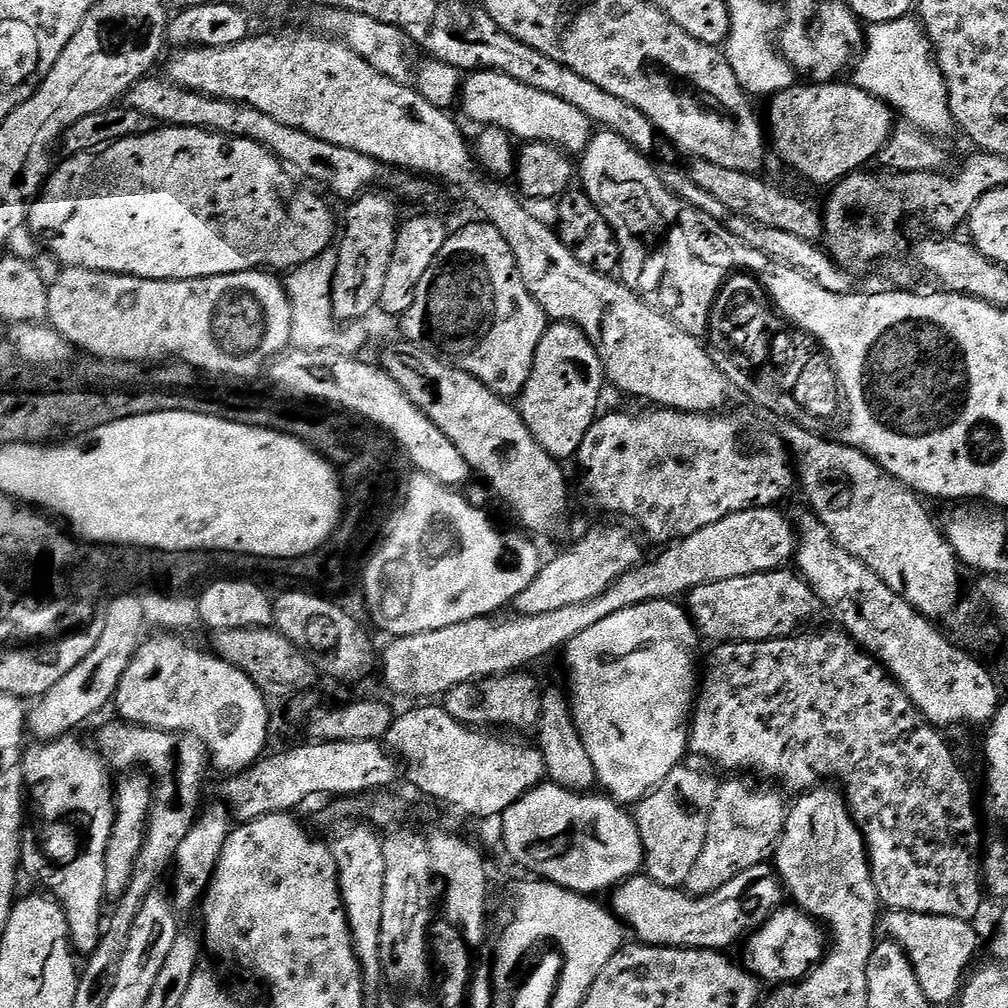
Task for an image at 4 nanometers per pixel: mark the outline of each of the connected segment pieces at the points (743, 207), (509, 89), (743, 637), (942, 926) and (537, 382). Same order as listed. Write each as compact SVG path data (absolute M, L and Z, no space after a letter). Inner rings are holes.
M696 160L690 168L692 180L702 190L714 194L718 202L728 207L732 216L743 216L745 220L761 224L762 226L774 226L774 230L782 230L786 234L794 234L803 240L819 241L824 235L824 222L819 207L811 208L804 200L759 180L759 175L738 170L726 170L726 166L714 166L714 162Z
M501 72L471 73L459 91L458 108L479 126L500 128L520 142L537 140L553 144L569 154L584 153L594 135L592 121L578 110L578 106L570 106L570 102L562 102L562 98L546 94L546 90L534 90L534 86L514 82L514 78Z
M783 566L777 568L776 571L752 573L746 577L730 578L728 581L715 581L713 584L699 585L697 588L689 591L686 596L686 600L688 600L688 604L686 603L686 611L688 615L691 616L692 622L696 626L697 633L699 633L705 641L716 640L712 642L715 642L717 645L731 644L733 642L738 644L753 644L754 642L762 642L763 640L781 640L787 636L797 635L797 633L801 631L800 624L806 623L807 620L814 619L816 611L821 611L822 605L815 589L800 575L799 571L791 570L792 572L787 572L788 570L787 567Z
M892 910L887 915L883 917L883 927L884 924L888 927L887 935L908 955L914 974L921 984L922 994L932 1006L948 1004L951 1000L953 1003L966 983L966 973L973 967L972 959L980 948L980 936L972 929L973 925L969 921L958 918L917 912Z
M552 322L545 327L542 342L538 342L530 378L518 397L518 411L524 425L528 427L538 446L546 450L546 454L561 462L571 461L582 446L582 438L586 438L586 430L590 430L590 426L601 411L600 391L603 388L606 388L604 364L600 360L600 354L586 338L586 334L576 324Z

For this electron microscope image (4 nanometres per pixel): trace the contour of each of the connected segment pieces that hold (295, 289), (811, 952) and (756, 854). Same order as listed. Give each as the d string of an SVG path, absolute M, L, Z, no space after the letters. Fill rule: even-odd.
M330 246L299 267L291 269L284 280L285 294L291 305L291 341L295 347L311 352L334 352L344 355L357 355L367 342L372 332L386 332L392 329L397 319L386 314L376 305L373 310L368 310L364 317L359 317L352 323L334 330L332 312L336 304L332 300L332 278L336 273L338 262L337 247Z
M782 906L747 939L745 946L743 963L757 979L773 984L797 983L824 959L828 934L825 927L807 913L794 906Z
M728 778L712 796L712 809L706 817L704 845L686 888L691 895L705 896L730 882L742 870L765 863L775 853L776 846L784 834L784 823L788 817L789 805L775 792L772 786L758 788L746 778Z

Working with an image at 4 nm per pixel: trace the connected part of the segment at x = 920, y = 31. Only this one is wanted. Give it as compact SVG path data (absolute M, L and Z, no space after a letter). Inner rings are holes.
M906 15L901 20L869 27L866 47L855 65L855 72L856 87L877 96L899 115L901 112L907 123L915 124L929 136L944 138L947 134L948 124L950 128L948 87L936 62L932 41L919 19Z

